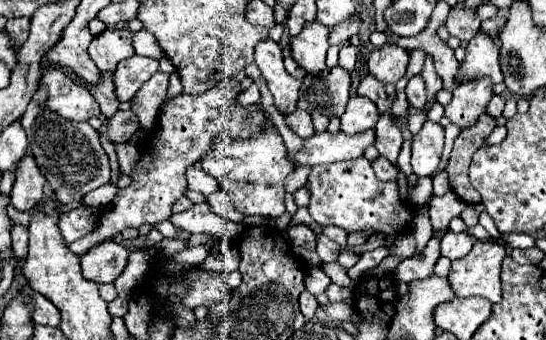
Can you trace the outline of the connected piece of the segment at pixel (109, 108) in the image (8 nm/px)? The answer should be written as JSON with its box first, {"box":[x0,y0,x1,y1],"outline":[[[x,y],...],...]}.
{"box":[92,73,120,117],"outline":[[[102,73],[102,75],[104,75],[104,83],[102,85],[94,85],[92,87],[92,95],[98,101],[98,105],[102,109],[102,115],[108,117],[108,115],[114,115],[120,109],[120,101],[116,99],[116,93],[114,93],[112,75],[110,73]]]}

